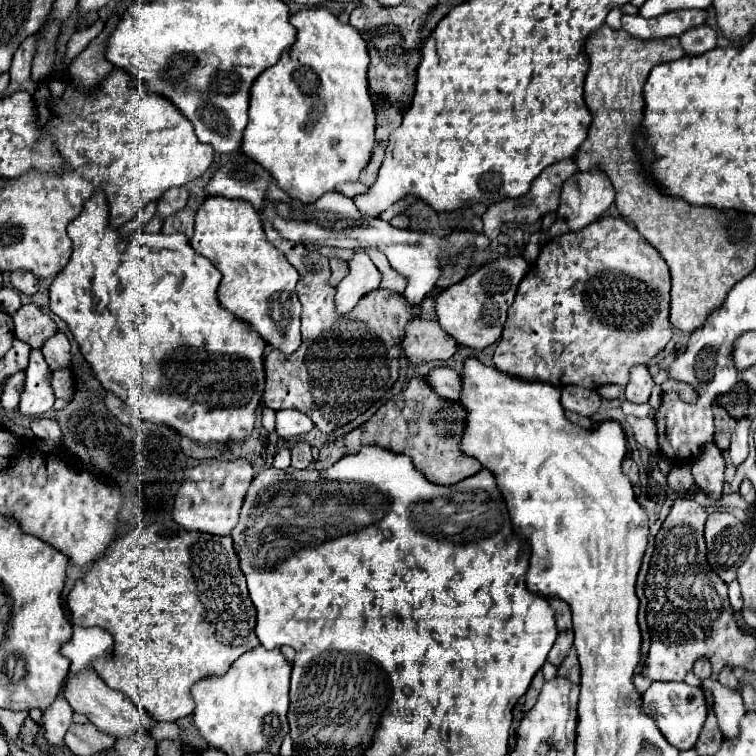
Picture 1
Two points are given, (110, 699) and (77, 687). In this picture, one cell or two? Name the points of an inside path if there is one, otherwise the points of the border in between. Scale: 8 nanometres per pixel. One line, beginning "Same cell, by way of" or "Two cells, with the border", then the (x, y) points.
Same cell, by way of (94, 691)

